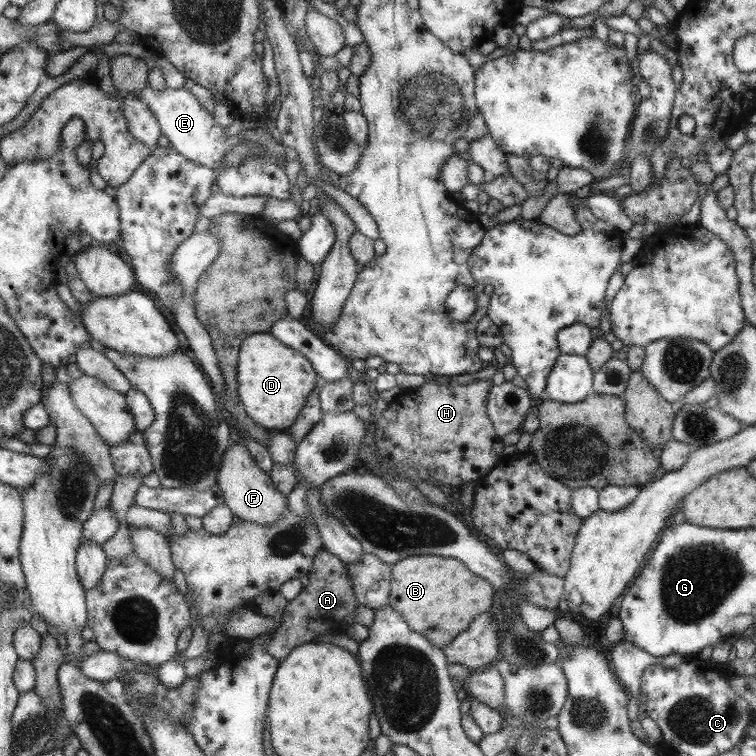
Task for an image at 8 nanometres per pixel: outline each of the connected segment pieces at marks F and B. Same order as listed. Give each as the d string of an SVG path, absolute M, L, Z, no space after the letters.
M233 440L222 458L218 473L218 487L223 494L223 505L241 521L255 522L263 526L279 520L285 513L286 496L270 481L270 475L263 471L246 448Z
M433 555L405 557L392 564L389 595L387 604L404 616L409 622L411 630L418 631L439 649L448 646L459 632L463 632L467 628L467 624L474 620L475 616L487 611L493 600L493 590L486 579L471 574L461 562L457 562L453 558Z

